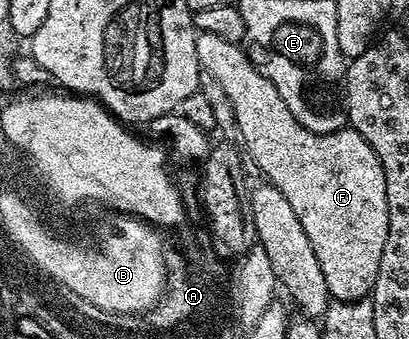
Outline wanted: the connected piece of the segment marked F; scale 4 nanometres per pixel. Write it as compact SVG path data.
M199 32L195 37L197 58L200 69L208 71L217 78L217 83L225 90L233 106L236 116L237 136L243 139L242 147L247 147L246 155L264 172L266 179L281 194L285 194L289 206L293 206L293 214L297 214L301 222L301 230L305 230L305 238L309 238L309 246L313 246L313 254L317 254L317 263L321 266L321 274L325 274L327 295L331 300L365 300L377 282L377 270L381 270L381 254L385 250L385 238L389 234L389 202L385 198L385 170L369 142L361 138L361 134L350 126L344 126L333 134L317 134L310 132L275 95L273 82L265 78L253 66L246 51L233 42L225 42L225 38L217 38L217 34Z

